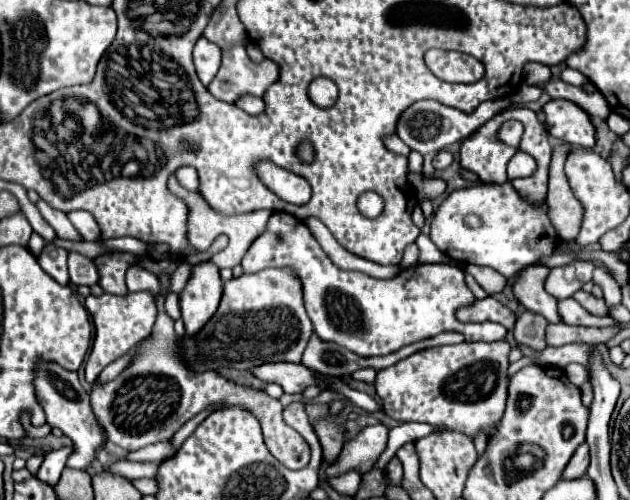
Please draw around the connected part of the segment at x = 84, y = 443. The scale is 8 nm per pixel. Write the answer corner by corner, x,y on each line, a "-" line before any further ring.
39,364
39,376
35,378
35,388
37,388
37,398
47,414
47,424
53,428
61,428
61,432
71,438
75,452
69,456
67,466
69,468
79,468
85,470
91,466
95,460
97,452
103,448
107,436
103,432
103,426
99,420
95,420
95,414
91,414
91,400
85,388
79,384
77,372
69,372
57,364

